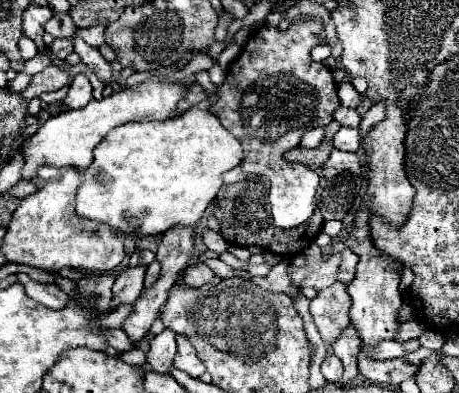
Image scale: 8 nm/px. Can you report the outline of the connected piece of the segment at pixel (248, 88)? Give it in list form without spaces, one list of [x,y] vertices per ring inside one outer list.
[[[298,20],[290,25],[288,30],[278,30],[274,26],[264,26],[254,32],[240,50],[240,56],[228,66],[226,80],[218,88],[218,100],[210,106],[210,112],[218,116],[222,126],[230,130],[244,148],[244,160],[224,174],[224,184],[240,182],[248,174],[262,174],[270,178],[270,204],[272,204],[272,218],[278,228],[296,228],[306,222],[316,206],[316,190],[320,176],[311,170],[304,169],[300,164],[292,164],[282,158],[282,154],[290,148],[300,144],[300,138],[306,130],[316,126],[326,126],[334,120],[334,112],[340,106],[336,94],[336,82],[332,72],[310,58],[310,50],[326,40],[324,24],[320,20]]]

